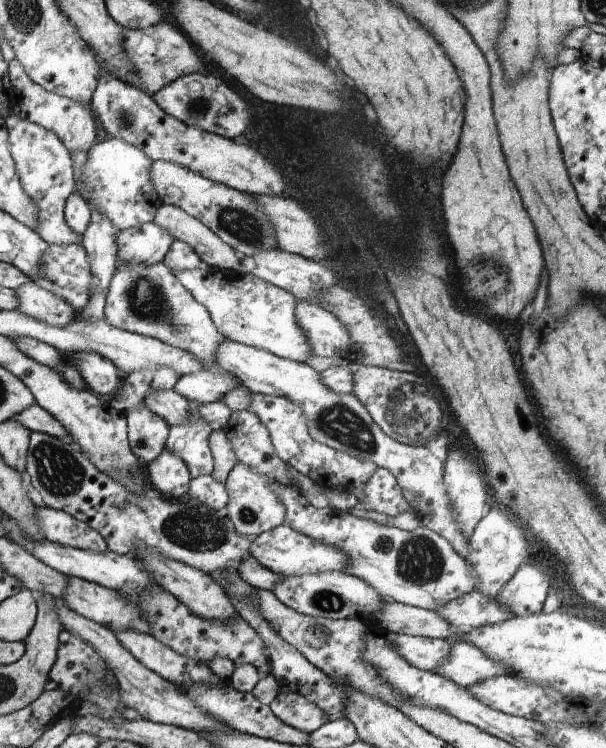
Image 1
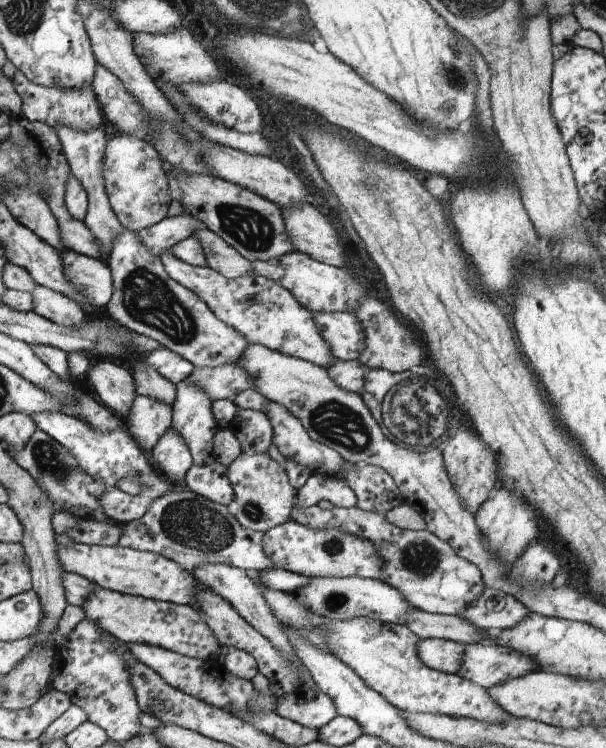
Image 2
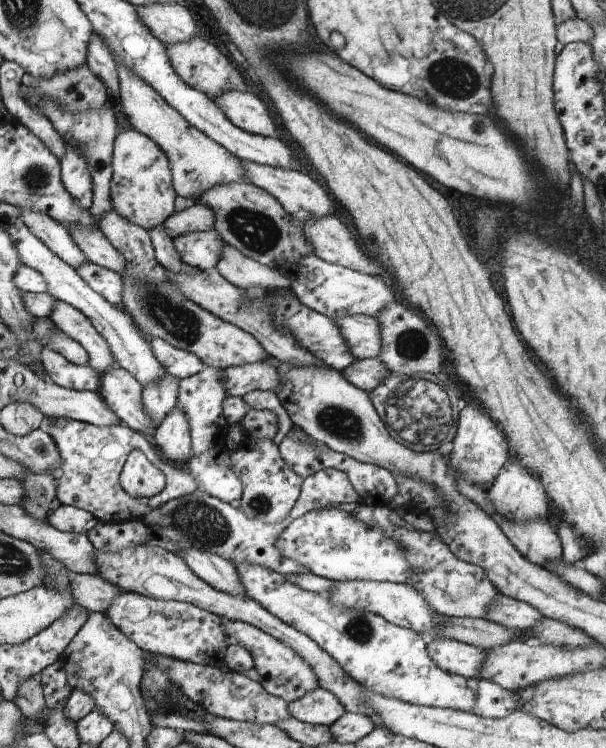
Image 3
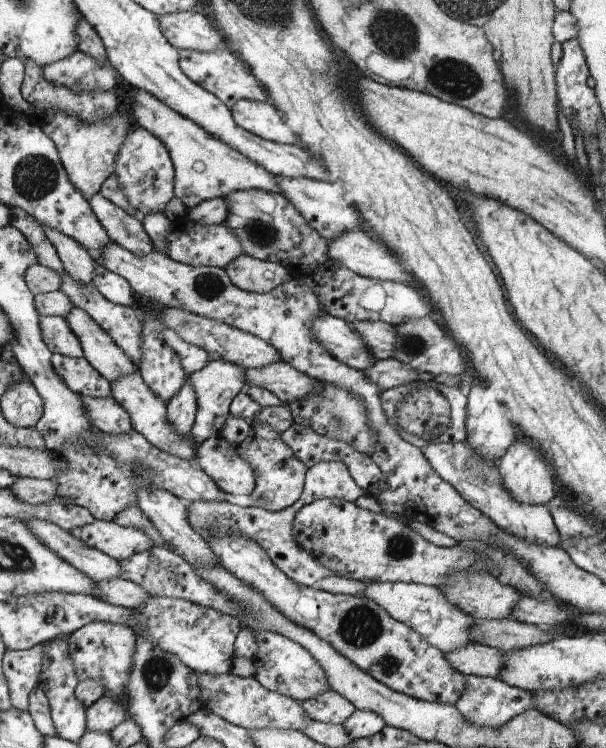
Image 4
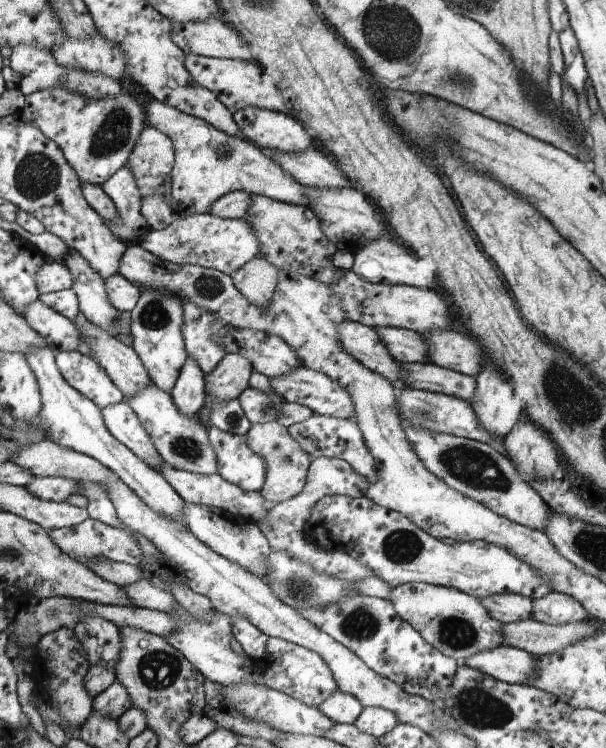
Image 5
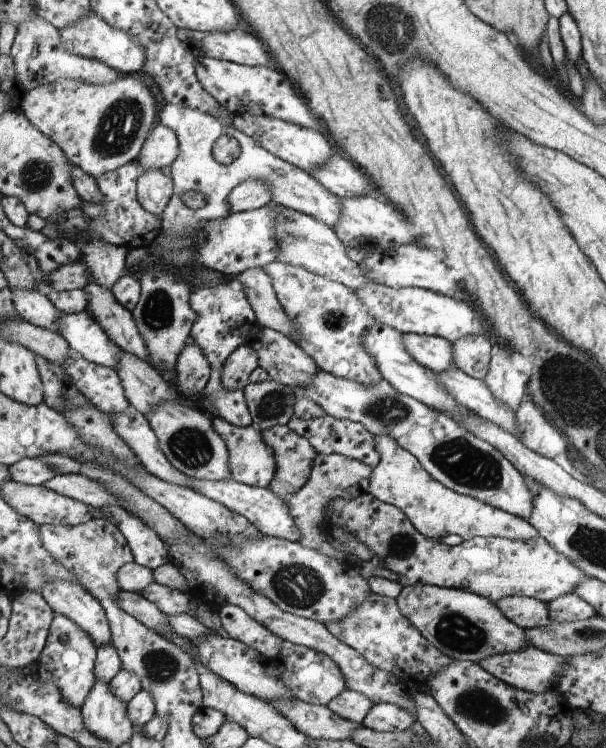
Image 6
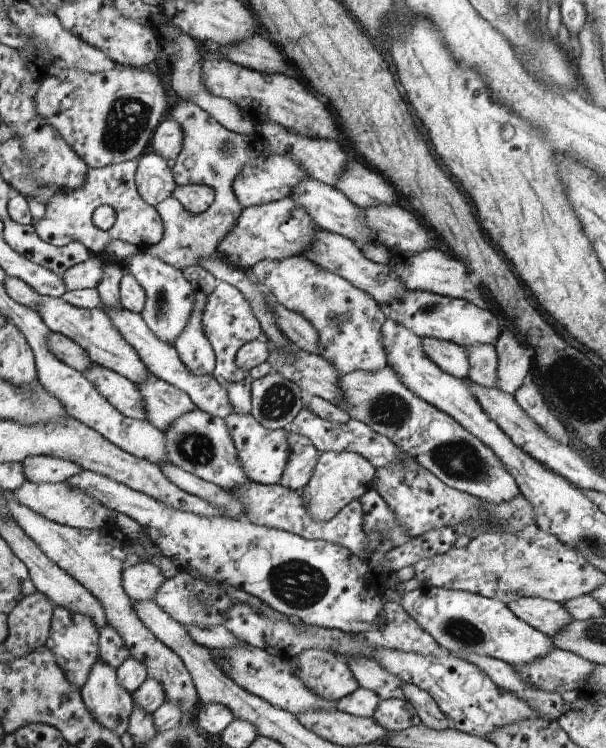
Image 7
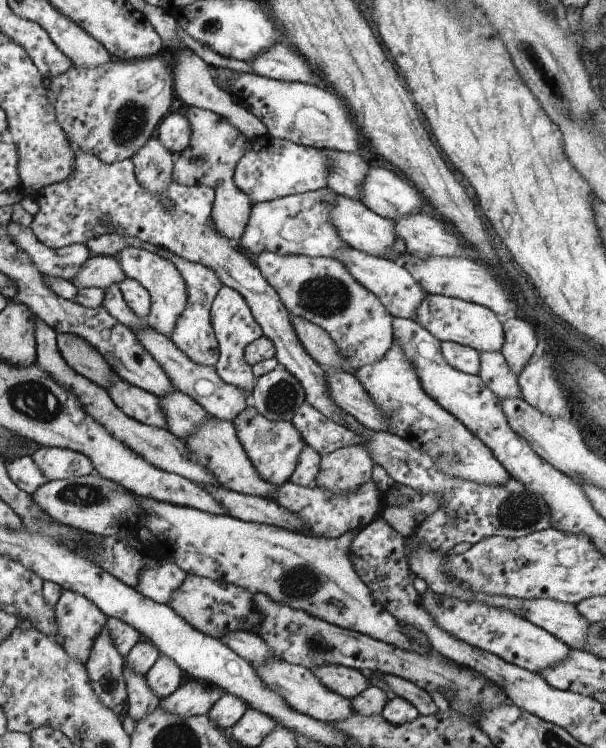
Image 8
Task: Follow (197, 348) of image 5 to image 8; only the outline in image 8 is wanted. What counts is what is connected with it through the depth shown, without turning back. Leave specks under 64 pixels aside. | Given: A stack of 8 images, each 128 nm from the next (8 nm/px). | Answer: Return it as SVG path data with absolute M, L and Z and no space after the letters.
M226 285L220 289L214 304L211 306L211 317L215 335L219 341L219 362L215 365L216 370L219 371L220 378L226 384L231 384L246 392L246 404L248 407L252 407L254 405L252 394L257 380L254 367L246 359L246 350L251 342L263 336L263 327L260 326L259 322L256 322L251 313L251 307L248 306L243 295Z

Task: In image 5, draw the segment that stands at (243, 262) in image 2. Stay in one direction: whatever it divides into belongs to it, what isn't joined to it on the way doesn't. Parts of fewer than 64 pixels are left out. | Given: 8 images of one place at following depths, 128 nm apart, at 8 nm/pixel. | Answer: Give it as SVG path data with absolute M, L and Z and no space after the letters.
M254 258L231 277L235 287L250 304L260 310L266 310L271 305L272 294L279 281L278 269L265 258Z

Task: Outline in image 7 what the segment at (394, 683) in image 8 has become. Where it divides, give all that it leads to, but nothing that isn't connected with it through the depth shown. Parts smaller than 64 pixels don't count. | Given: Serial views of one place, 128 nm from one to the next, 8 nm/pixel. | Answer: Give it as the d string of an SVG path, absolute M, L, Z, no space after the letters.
M404 683L403 692L405 699L415 705L422 724L437 731L455 728L450 718L440 710L434 698L418 685Z

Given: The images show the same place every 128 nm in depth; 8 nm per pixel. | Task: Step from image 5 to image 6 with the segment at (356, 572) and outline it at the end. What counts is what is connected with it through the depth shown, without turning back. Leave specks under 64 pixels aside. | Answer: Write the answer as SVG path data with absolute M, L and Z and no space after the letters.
M331 454L331 455L319 455L315 461L315 466L312 469L310 480L298 493L293 494L286 499L288 508L295 517L295 522L300 527L303 537L298 540L299 543L303 543L304 546L312 547L314 550L323 551L324 554L336 558L336 560L342 560L342 562L350 561L354 565L360 567L360 574L364 578L370 579L372 577L380 577L381 579L389 581L398 581L399 576L395 572L390 572L385 568L378 568L373 561L360 560L356 556L351 556L343 551L337 551L335 547L331 546L331 543L324 537L323 519L327 514L328 506L332 501L338 498L358 498L361 494L368 493L370 489L371 473L374 472L371 466L367 463L358 462L351 458L346 458L344 455Z

